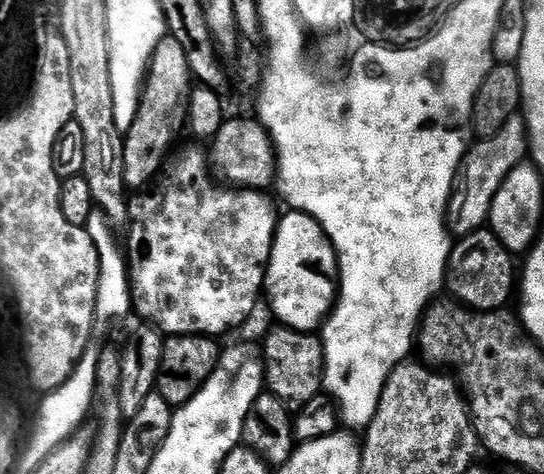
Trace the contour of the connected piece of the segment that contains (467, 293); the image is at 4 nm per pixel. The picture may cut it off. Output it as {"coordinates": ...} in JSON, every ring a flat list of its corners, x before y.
{"coordinates":[[492,230,469,232,453,245,448,269,448,292,459,305,476,312,497,312,505,309,510,295,515,295,520,272,514,269,515,253,509,252]]}

